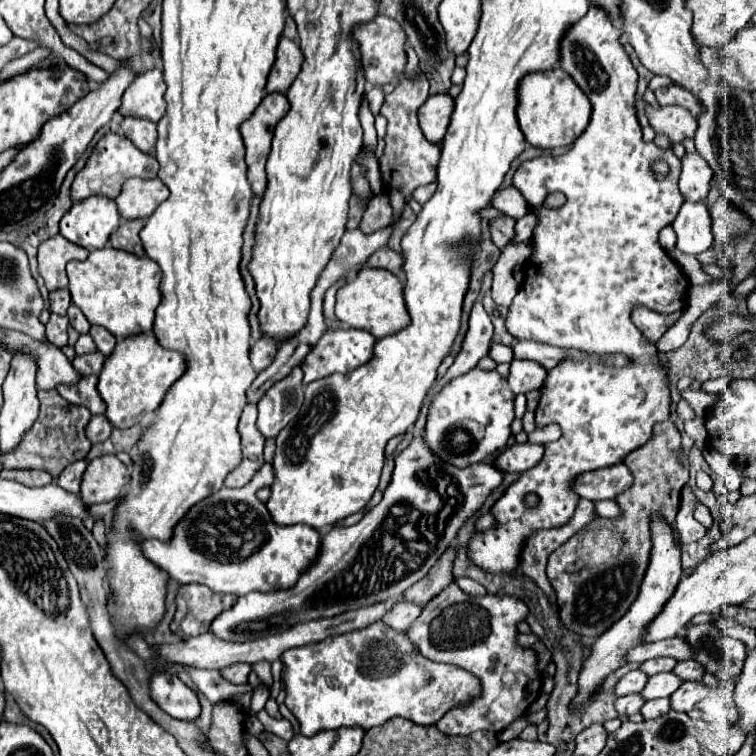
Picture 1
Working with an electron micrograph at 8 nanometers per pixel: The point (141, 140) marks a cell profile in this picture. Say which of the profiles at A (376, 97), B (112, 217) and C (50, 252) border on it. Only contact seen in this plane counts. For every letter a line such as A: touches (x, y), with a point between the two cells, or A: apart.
A: apart
B: apart
C: apart

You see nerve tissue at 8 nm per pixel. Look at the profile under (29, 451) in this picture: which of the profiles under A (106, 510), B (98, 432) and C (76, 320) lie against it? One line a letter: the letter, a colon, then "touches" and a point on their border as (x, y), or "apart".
A: apart
B: touches (84, 432)
C: apart

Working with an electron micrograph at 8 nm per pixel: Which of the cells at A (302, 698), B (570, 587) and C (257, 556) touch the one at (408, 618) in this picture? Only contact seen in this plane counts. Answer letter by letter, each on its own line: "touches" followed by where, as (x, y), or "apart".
A: touches (393, 627)
B: apart
C: apart

